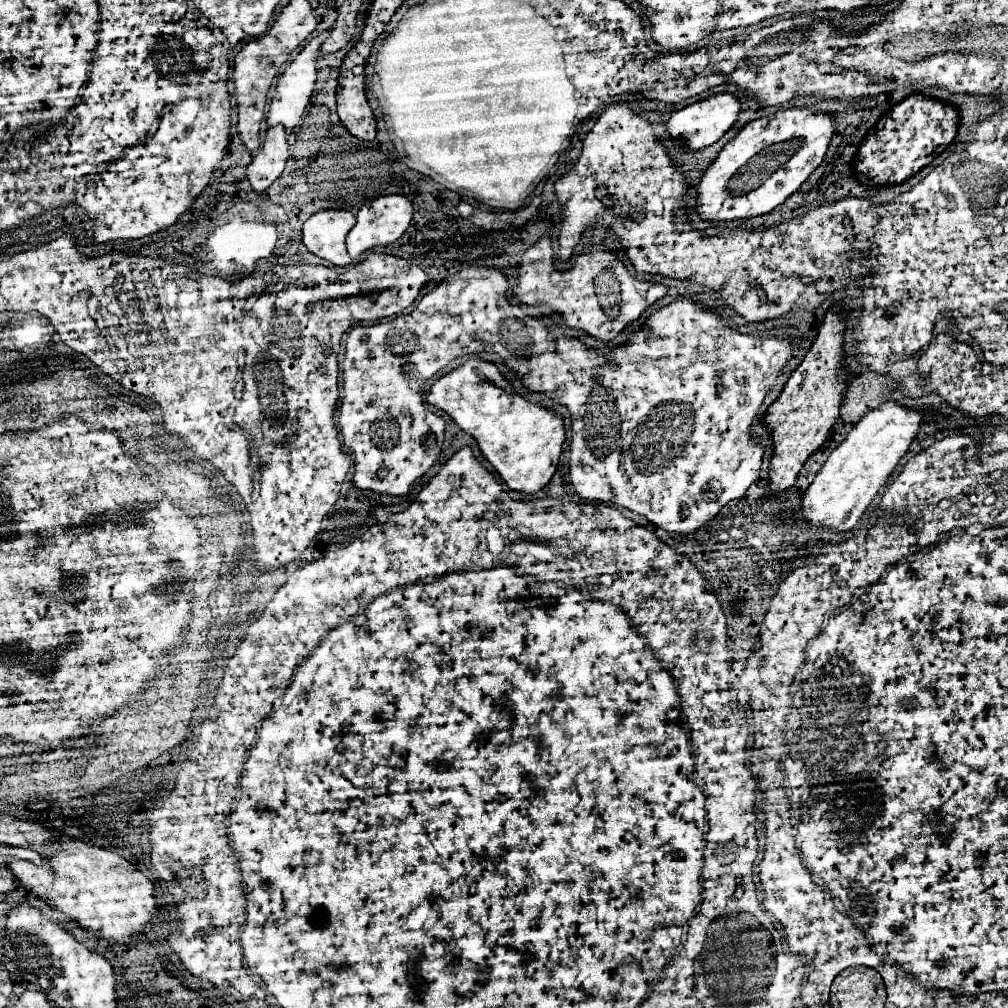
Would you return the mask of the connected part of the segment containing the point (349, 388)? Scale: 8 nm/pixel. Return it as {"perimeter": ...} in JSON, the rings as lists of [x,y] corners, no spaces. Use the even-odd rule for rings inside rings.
{"perimeter":[[[465,267],[453,279],[439,283],[431,293],[427,293],[419,301],[419,305],[415,307],[415,311],[411,315],[403,315],[403,317],[391,319],[387,323],[377,323],[377,325],[371,325],[371,327],[355,327],[347,335],[347,349],[345,349],[345,359],[343,359],[343,405],[339,409],[339,427],[341,427],[341,433],[351,433],[351,457],[353,457],[353,463],[355,463],[353,483],[359,489],[369,489],[369,491],[383,493],[383,495],[399,495],[399,497],[403,497],[403,495],[409,493],[411,485],[421,475],[425,475],[429,471],[429,467],[437,461],[437,457],[439,457],[439,453],[442,450],[445,439],[445,421],[443,417],[431,413],[429,407],[422,403],[421,393],[423,393],[423,389],[417,391],[417,383],[421,385],[421,383],[429,381],[437,371],[447,367],[453,359],[457,359],[461,355],[475,355],[475,353],[495,353],[495,355],[499,355],[501,363],[507,365],[523,381],[523,385],[529,391],[545,393],[547,397],[551,397],[555,401],[555,405],[567,407],[569,417],[571,417],[569,477],[571,477],[575,493],[585,501],[615,503],[617,507],[625,507],[625,509],[629,509],[633,513],[639,513],[649,523],[653,523],[653,525],[657,525],[657,527],[661,527],[661,529],[665,529],[669,533],[693,535],[701,527],[705,527],[707,521],[711,521],[721,511],[721,507],[725,503],[729,503],[733,499],[741,499],[745,495],[745,491],[759,479],[763,445],[759,445],[757,441],[751,439],[751,425],[753,425],[753,419],[755,419],[765,395],[769,393],[771,383],[775,383],[777,375],[781,373],[785,363],[791,359],[791,341],[789,339],[779,339],[779,337],[755,339],[755,337],[749,337],[749,335],[741,335],[741,333],[729,329],[727,325],[723,325],[723,319],[715,311],[701,309],[691,299],[677,299],[671,305],[663,307],[661,311],[653,313],[647,319],[645,327],[633,333],[633,343],[631,345],[615,347],[615,349],[611,349],[611,353],[599,355],[597,351],[587,349],[579,339],[569,339],[569,337],[561,335],[551,319],[527,317],[525,327],[523,327],[521,319],[509,319],[509,305],[507,305],[507,299],[505,299],[507,289],[509,289],[507,277],[501,271],[485,269],[485,267]]]}

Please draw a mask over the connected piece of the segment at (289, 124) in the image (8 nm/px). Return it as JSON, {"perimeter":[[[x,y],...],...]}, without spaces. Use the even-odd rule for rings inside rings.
{"perimeter":[[[321,35],[315,37],[311,43],[307,43],[297,57],[285,67],[285,71],[279,75],[271,105],[269,105],[269,113],[267,113],[267,127],[275,127],[275,125],[283,125],[287,133],[293,131],[295,123],[301,119],[303,109],[309,105],[309,97],[313,93],[315,81],[317,81],[317,57],[319,57],[319,45],[321,45]]]}

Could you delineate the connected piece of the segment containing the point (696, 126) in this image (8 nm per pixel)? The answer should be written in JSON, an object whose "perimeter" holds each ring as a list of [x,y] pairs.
{"perimeter":[[[721,93],[721,95],[713,95],[705,101],[697,101],[685,109],[675,111],[669,119],[667,119],[667,133],[669,139],[677,141],[681,139],[685,145],[685,151],[699,151],[705,149],[709,145],[713,145],[715,141],[719,141],[735,123],[737,115],[741,109],[741,101],[735,99],[731,93]]]}

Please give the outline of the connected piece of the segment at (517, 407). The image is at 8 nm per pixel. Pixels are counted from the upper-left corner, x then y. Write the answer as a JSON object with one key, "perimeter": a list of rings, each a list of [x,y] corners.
{"perimeter":[[[469,359],[431,385],[429,405],[445,411],[467,435],[471,435],[483,457],[495,467],[505,485],[513,491],[535,495],[557,471],[565,427],[561,417],[537,403],[523,399],[499,369],[481,359]]]}

